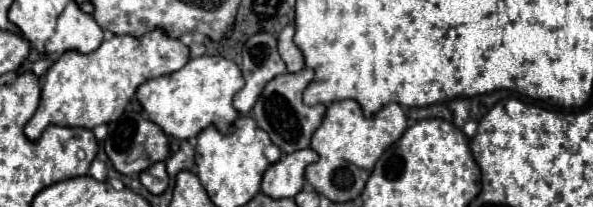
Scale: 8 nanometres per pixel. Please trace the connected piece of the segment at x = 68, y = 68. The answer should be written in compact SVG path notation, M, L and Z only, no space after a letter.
M159 29L139 39L131 35L117 35L111 41L103 41L99 49L89 55L67 51L49 67L43 79L39 107L25 125L25 135L29 141L37 141L49 125L93 129L97 125L111 123L119 119L143 81L179 71L187 59L189 49L177 39L167 39L167 35Z

